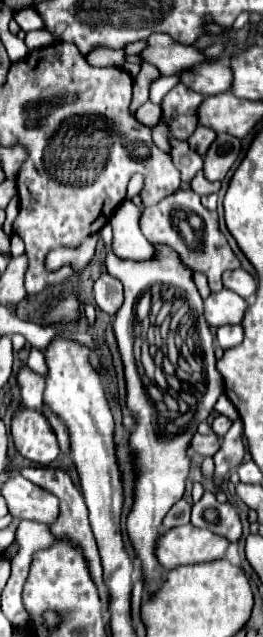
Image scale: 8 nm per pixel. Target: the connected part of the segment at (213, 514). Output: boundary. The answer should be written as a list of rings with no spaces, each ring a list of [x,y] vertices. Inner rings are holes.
[[[206,490],[200,502],[192,506],[192,524],[198,528],[208,528],[218,536],[224,536],[228,542],[238,542],[242,534],[242,524],[234,506],[220,504],[214,492]]]

